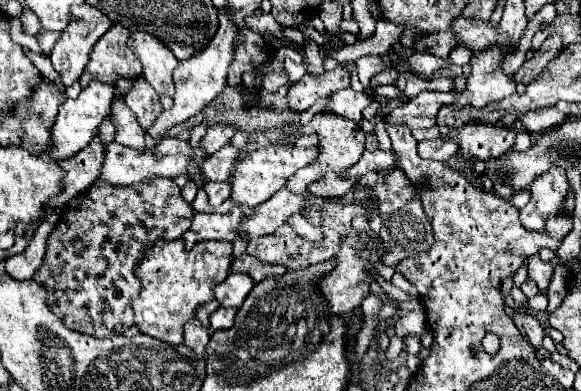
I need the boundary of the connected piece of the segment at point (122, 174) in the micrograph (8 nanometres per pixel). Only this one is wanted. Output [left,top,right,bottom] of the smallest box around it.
[99,138,205,186]

